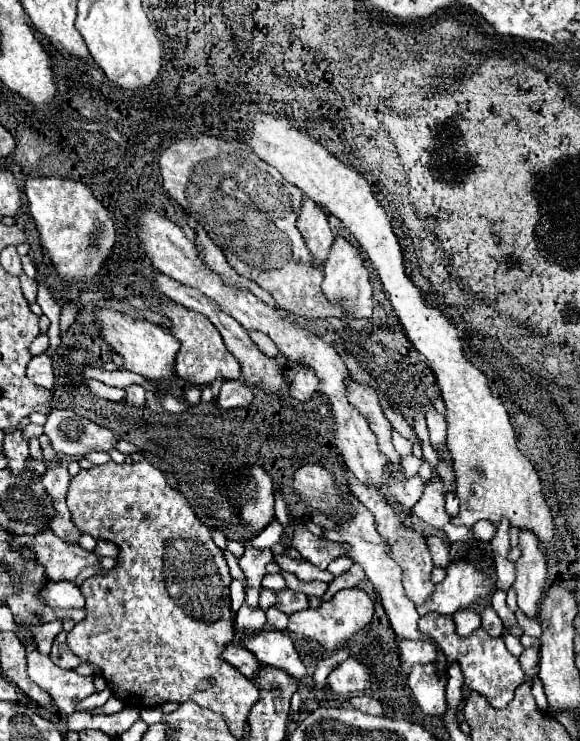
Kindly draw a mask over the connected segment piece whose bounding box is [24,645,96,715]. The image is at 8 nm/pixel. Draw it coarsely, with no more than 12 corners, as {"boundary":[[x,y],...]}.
{"boundary":[[24,645],[30,679],[72,715],[96,691],[92,677],[60,669]]}

